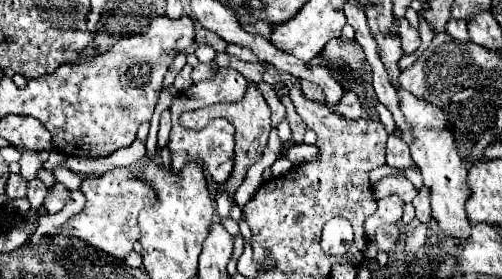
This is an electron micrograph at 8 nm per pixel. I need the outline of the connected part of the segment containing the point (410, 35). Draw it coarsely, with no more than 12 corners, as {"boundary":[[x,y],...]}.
{"boundary":[[396,23],[404,53],[420,47],[420,33],[410,23]]}

